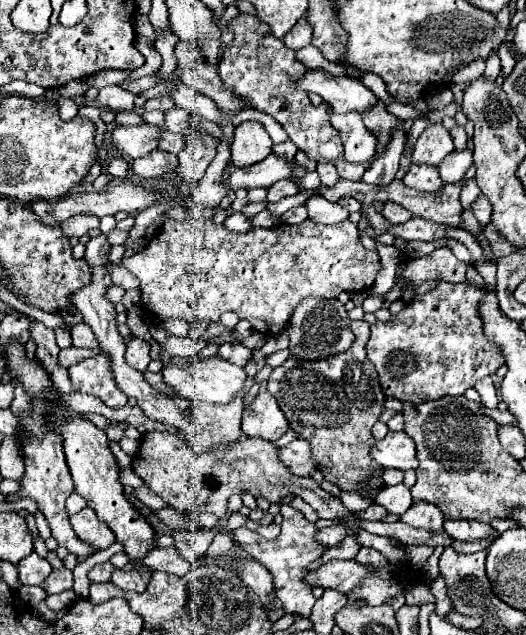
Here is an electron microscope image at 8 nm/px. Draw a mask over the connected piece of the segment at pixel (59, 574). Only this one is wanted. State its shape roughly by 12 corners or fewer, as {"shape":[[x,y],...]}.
{"shape":[[54,570],[46,580],[46,592],[64,592],[74,584],[72,572]]}

